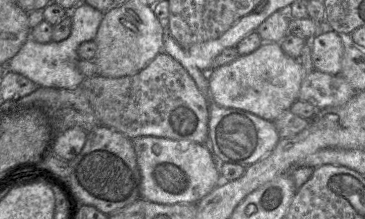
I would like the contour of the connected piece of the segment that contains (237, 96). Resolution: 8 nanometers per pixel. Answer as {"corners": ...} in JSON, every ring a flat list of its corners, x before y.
{"corners":[[263,42,254,52,212,69,208,73,213,101,223,108,236,108,274,122,298,100,304,70,297,59,286,55,280,43]]}

